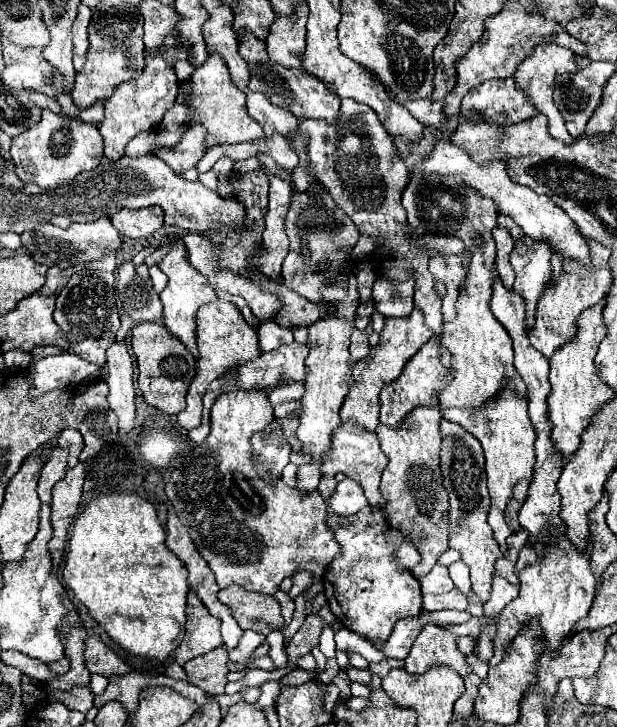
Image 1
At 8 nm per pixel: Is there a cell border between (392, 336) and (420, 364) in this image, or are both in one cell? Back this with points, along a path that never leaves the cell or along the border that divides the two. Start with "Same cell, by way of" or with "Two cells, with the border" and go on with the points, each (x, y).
Two cells, with the border (379, 423), (380, 394), (383, 392), (383, 389), (401, 376), (404, 366), (433, 337)

